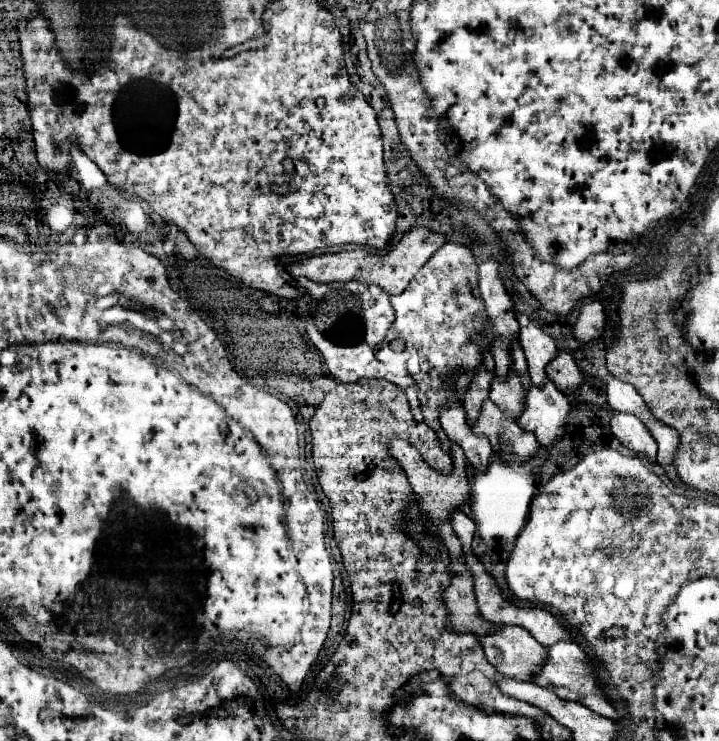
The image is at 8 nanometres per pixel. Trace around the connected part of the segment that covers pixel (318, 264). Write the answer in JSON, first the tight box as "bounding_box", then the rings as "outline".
{"bounding_box":[288,226,446,294],"outline":[[[414,226],[408,234],[404,234],[404,238],[392,246],[392,250],[384,256],[376,256],[376,254],[368,254],[363,249],[348,250],[339,253],[326,253],[324,256],[312,256],[312,258],[304,258],[298,264],[288,266],[288,272],[294,278],[308,278],[312,282],[350,282],[350,280],[358,280],[364,284],[376,284],[382,290],[386,290],[388,294],[400,294],[406,290],[408,282],[416,276],[416,272],[426,264],[426,260],[446,242],[446,238],[442,234],[430,232],[424,226]]]}

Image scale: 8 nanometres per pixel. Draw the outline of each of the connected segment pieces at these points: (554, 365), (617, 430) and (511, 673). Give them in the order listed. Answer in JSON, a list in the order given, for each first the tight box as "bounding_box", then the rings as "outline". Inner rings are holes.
[{"bounding_box":[546,352,580,394],"outline":[[[560,352],[546,368],[548,378],[556,384],[562,394],[572,394],[576,386],[580,386],[580,368],[572,360],[568,352]]]},{"bounding_box":[610,412,658,462],"outline":[[[616,412],[610,420],[610,428],[612,434],[630,450],[644,454],[650,462],[656,462],[656,452],[658,446],[654,442],[654,438],[650,436],[648,428],[632,414],[626,412]]]},{"bounding_box":[480,626,544,682],"outline":[[[498,626],[496,632],[480,636],[488,662],[508,678],[532,682],[532,670],[544,658],[544,646],[538,644],[520,626]]]}]

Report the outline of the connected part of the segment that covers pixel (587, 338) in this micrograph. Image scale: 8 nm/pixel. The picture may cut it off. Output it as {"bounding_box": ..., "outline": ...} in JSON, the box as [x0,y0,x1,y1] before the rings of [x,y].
{"bounding_box":[574,300,606,344],"outline":[[[594,300],[594,302],[588,302],[588,304],[582,306],[582,310],[578,314],[578,320],[574,324],[574,336],[580,342],[592,344],[602,336],[604,326],[606,326],[604,308],[598,300]]]}

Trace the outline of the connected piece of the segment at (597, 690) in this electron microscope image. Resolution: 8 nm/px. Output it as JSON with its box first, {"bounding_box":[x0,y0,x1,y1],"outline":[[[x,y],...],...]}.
{"bounding_box":[534,642,618,720],"outline":[[[556,642],[554,646],[548,648],[548,658],[546,658],[546,664],[544,668],[534,676],[534,682],[542,688],[548,688],[552,690],[556,696],[564,698],[564,700],[572,700],[572,702],[580,702],[584,704],[586,708],[590,708],[592,712],[600,714],[600,716],[606,716],[606,718],[612,718],[612,720],[618,720],[618,712],[616,708],[608,702],[608,696],[604,694],[602,686],[600,686],[600,680],[586,656],[586,652],[574,644],[574,642]]]}

